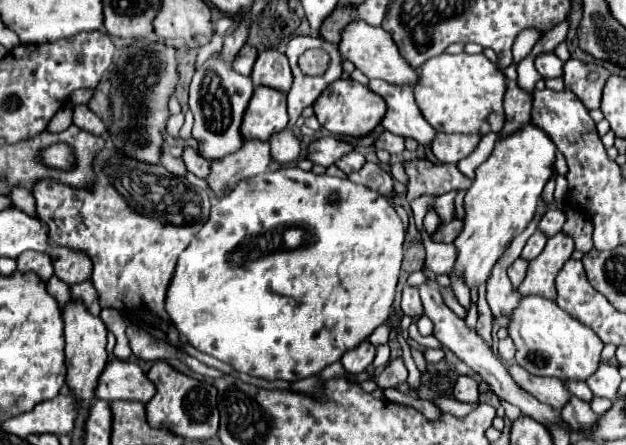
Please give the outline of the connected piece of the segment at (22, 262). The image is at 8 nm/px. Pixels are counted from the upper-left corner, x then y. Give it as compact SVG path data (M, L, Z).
M25 251L17 257L17 271L33 271L41 281L47 281L53 275L53 263L49 263L47 253Z

